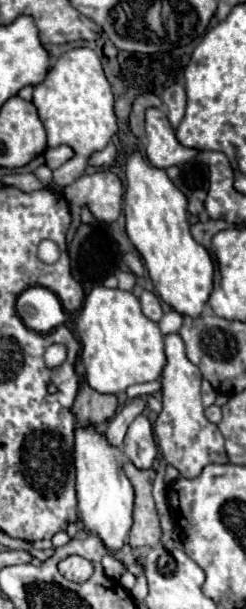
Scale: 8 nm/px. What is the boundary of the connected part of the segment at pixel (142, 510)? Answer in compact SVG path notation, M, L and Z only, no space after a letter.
M131 463L123 465L133 489L135 489L135 511L133 511L133 527L129 533L129 543L133 549L155 547L159 545L161 527L155 511L155 501L151 497L151 483L155 479L155 469L141 471Z

